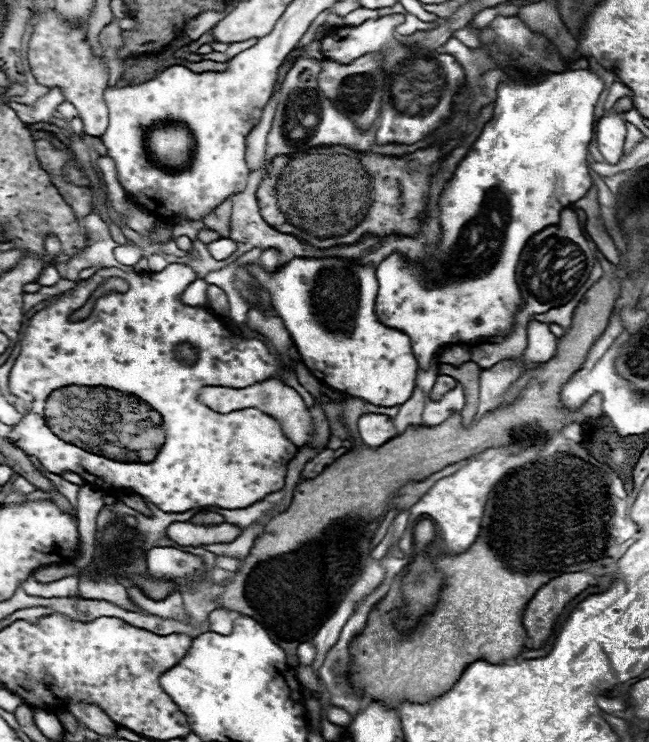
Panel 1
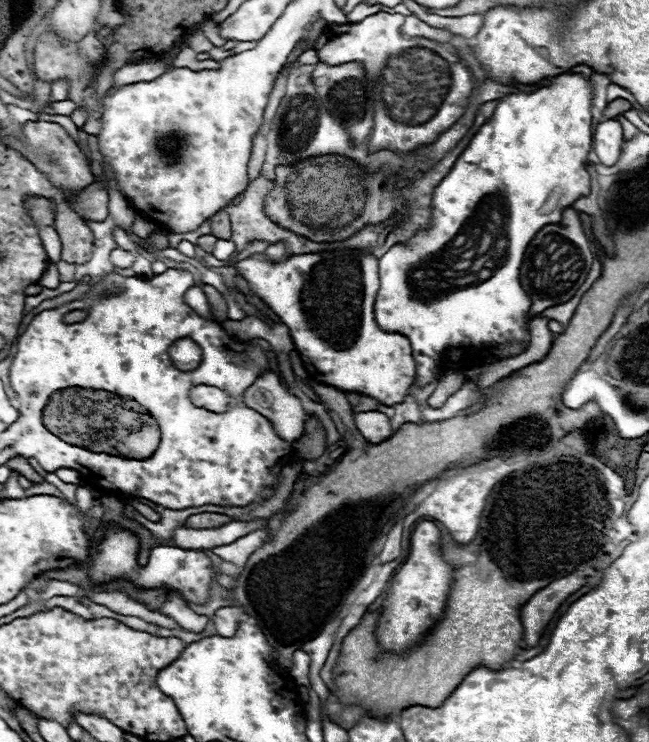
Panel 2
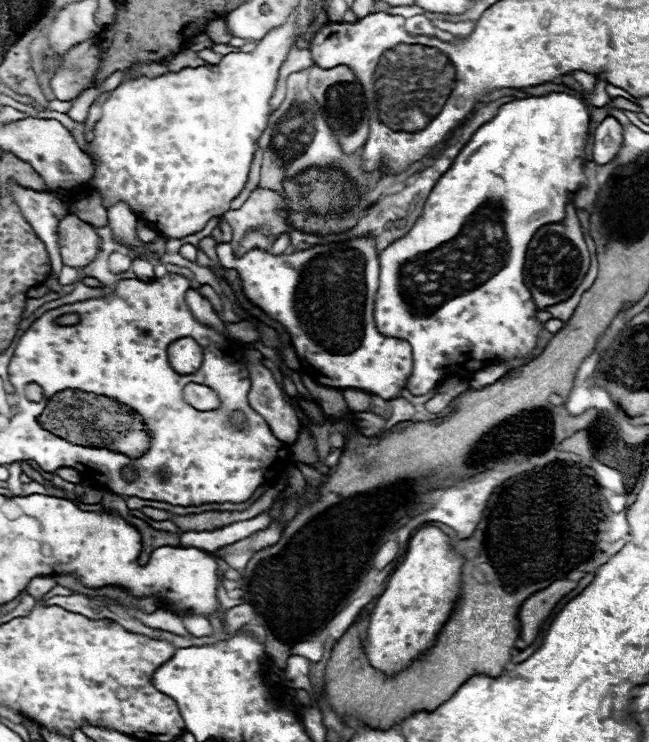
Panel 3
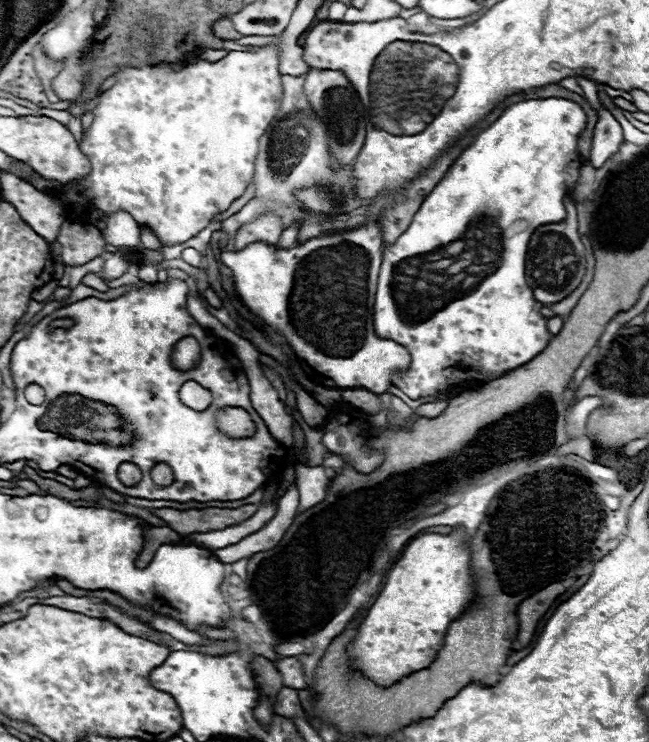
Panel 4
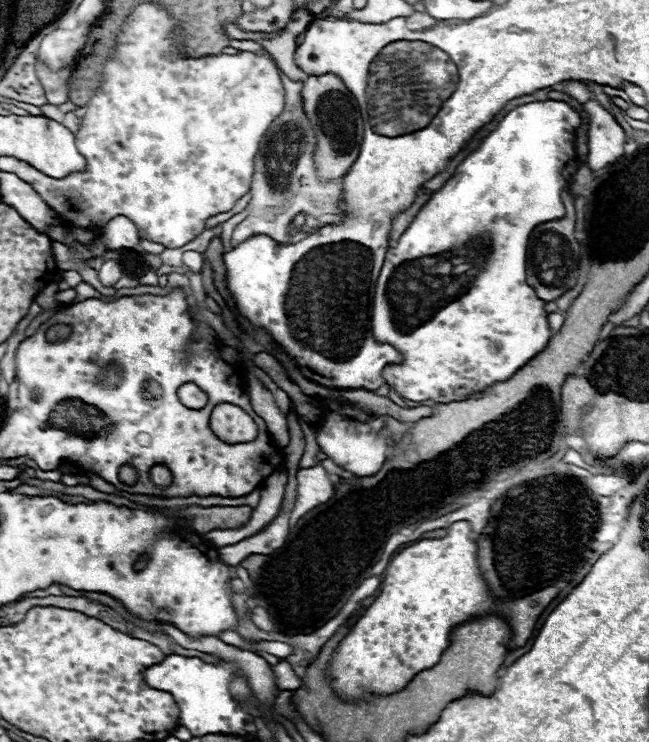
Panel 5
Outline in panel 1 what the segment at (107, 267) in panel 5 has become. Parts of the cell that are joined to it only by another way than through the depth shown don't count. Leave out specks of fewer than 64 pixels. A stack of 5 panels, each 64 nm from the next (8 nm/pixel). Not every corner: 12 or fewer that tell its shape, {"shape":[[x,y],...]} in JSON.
{"shape":[[134,244],[114,248],[114,258],[122,266],[134,266],[142,250]]}

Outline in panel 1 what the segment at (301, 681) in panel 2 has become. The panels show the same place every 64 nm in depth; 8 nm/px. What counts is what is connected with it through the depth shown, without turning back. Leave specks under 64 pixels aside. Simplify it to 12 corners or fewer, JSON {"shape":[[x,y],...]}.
{"shape":[[300,644],[296,650],[298,664],[310,666],[314,660],[314,646]]}

